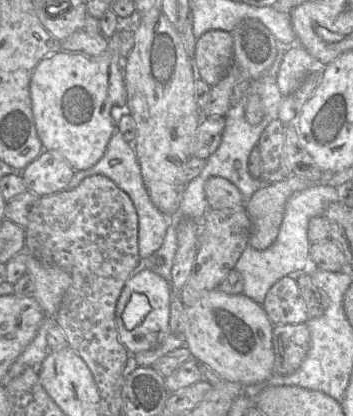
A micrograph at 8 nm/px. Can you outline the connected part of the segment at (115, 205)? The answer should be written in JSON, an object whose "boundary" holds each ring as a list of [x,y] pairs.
{"boundary":[[[93,175],[84,178],[79,185],[71,189],[64,189],[62,191],[39,197],[37,202],[33,205],[29,213],[29,223],[25,227],[26,241],[25,251],[37,258],[41,263],[47,266],[60,267],[67,271],[72,282],[70,287],[64,293],[58,312],[54,317],[54,321],[61,328],[66,340],[67,345],[72,348],[86,363],[91,371],[96,386],[99,391],[99,395],[103,400],[110,399],[115,391],[115,386],[118,385],[124,377],[130,372],[130,367],[137,367],[138,365],[134,361],[134,357],[127,351],[124,344],[119,339],[118,330],[116,327],[115,309],[116,303],[120,296],[120,293],[126,284],[127,280],[131,277],[131,273],[140,261],[138,252],[138,216],[133,205],[132,200],[123,190],[121,190],[111,179],[104,175]]]}

